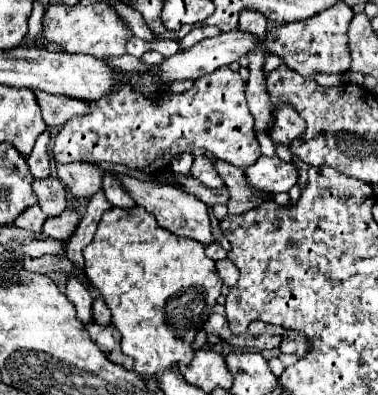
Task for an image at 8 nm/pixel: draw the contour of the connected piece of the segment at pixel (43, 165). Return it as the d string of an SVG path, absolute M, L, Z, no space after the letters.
M47 128L35 142L35 148L33 152L27 156L27 164L29 164L29 170L35 178L47 178L51 174L51 168L49 168L49 152L47 152L47 144L51 140L51 130Z

